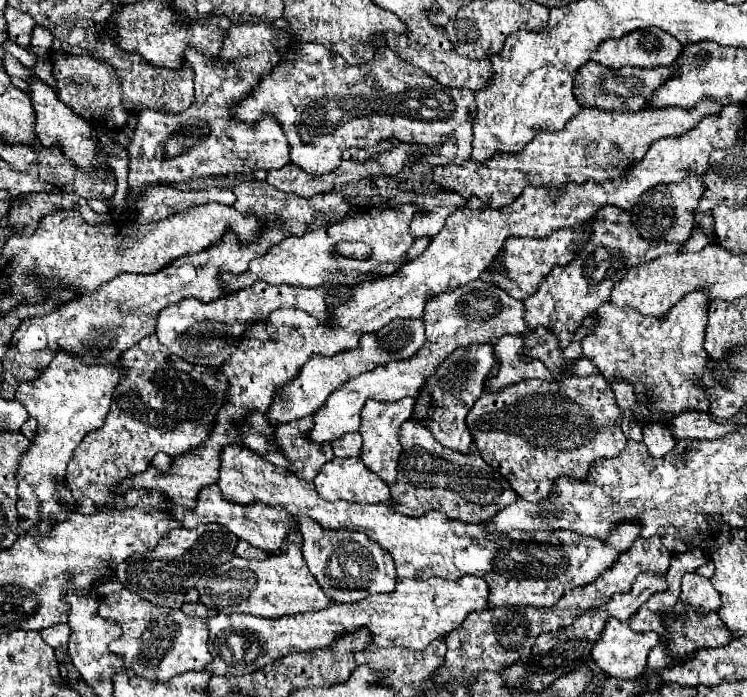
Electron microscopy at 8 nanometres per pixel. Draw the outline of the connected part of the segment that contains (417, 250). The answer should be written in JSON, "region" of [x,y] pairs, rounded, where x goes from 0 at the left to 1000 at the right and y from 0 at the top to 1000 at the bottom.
{"region":[[[560,340],[560,343],[554,346],[554,352],[552,352],[552,357],[546,357],[546,363],[544,363],[544,374],[549,374],[549,372],[565,366],[565,363],[570,360],[570,354],[576,352],[576,346],[578,346],[578,343],[573,343],[573,340]]]}

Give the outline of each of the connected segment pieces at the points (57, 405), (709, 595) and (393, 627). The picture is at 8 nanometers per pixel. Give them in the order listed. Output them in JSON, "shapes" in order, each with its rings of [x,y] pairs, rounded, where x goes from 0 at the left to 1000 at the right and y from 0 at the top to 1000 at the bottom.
{"shapes":[[[[75,504],[70,521],[46,547],[29,547],[21,558],[21,575],[27,575],[40,598],[51,604],[51,615],[40,641],[27,656],[24,687],[24,745],[27,762],[35,765],[54,750],[54,742],[70,742],[72,747],[88,747],[96,733],[94,725],[80,719],[80,699],[88,687],[88,667],[99,656],[99,644],[107,638],[115,621],[139,610],[147,587],[150,564],[166,532],[158,521],[115,524],[107,512],[91,504]]],[[[918,822],[913,828],[913,851],[910,851],[910,859],[908,859],[905,871],[897,874],[897,877],[886,877],[884,882],[894,885],[894,882],[916,879],[918,865],[929,868],[940,879],[959,877],[967,868],[964,865],[964,851],[959,851],[959,845],[953,842],[950,831],[942,831],[934,822]]],[[[621,825],[613,834],[600,831],[576,831],[576,834],[552,834],[552,831],[535,831],[530,845],[525,851],[509,851],[490,857],[479,865],[444,865],[431,877],[412,877],[412,879],[396,879],[396,882],[380,882],[367,888],[340,885],[340,882],[303,882],[292,879],[289,885],[278,885],[278,905],[281,905],[281,937],[284,948],[276,954],[278,966],[284,968],[332,968],[375,943],[383,943],[394,934],[418,934],[426,928],[439,928],[450,914],[455,914],[463,905],[477,905],[479,900],[490,897],[498,908],[498,917],[506,928],[544,928],[554,934],[570,931],[581,917],[600,911],[610,900],[618,897],[627,879],[632,877],[648,877],[653,868],[653,839],[645,828]]]]}

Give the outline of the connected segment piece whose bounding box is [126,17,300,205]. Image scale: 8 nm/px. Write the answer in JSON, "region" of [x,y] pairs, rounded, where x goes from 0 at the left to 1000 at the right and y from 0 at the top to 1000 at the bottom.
{"region":[[[375,24],[364,33],[321,33],[311,36],[308,44],[300,53],[297,70],[292,79],[281,82],[270,73],[254,67],[249,73],[249,88],[260,96],[262,105],[262,125],[260,125],[260,145],[249,159],[241,162],[222,162],[222,159],[203,159],[193,156],[193,162],[185,165],[185,182],[177,194],[174,211],[171,211],[171,283],[169,294],[179,294],[185,283],[206,265],[233,265],[260,257],[278,257],[278,254],[295,254],[303,248],[329,248],[343,242],[375,242],[388,234],[388,208],[380,197],[380,188],[369,168],[351,168],[340,179],[332,179],[329,174],[311,165],[311,151],[319,151],[324,142],[337,136],[337,128],[345,125],[353,108],[364,105],[364,99],[378,88],[380,73],[375,65],[399,65],[402,53],[391,44],[388,33]]]}

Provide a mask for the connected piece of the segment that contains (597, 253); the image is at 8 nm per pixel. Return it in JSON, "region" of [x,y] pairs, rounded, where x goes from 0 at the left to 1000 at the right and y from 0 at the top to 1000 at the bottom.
{"region":[[[811,294],[798,306],[793,340],[784,346],[774,369],[758,383],[742,383],[734,392],[734,397],[723,406],[723,415],[701,432],[704,440],[701,461],[710,475],[718,475],[718,469],[723,466],[731,469],[736,478],[744,481],[750,501],[758,501],[768,484],[768,475],[779,466],[779,461],[790,449],[795,449],[803,438],[817,432],[817,418],[822,406],[830,403],[843,383],[857,380],[862,374],[873,374],[892,363],[905,363],[908,357],[910,357],[908,349],[865,346],[846,323],[841,303],[822,294]]]}

